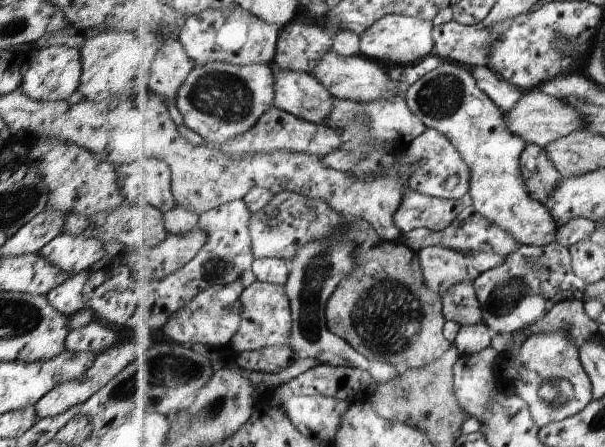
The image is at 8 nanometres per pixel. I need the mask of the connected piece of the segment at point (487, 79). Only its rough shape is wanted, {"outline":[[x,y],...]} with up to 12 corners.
{"outline":[[489,66],[471,68],[480,88],[505,112],[524,91]]}

